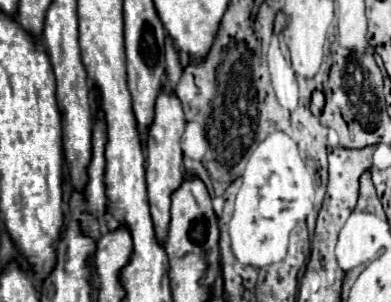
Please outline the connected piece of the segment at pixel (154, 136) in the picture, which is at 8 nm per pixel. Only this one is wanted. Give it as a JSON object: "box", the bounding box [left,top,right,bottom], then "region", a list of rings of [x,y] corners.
{"box":[146,87,186,239],"region":[[[166,87],[160,89],[154,107],[154,121],[146,131],[146,185],[148,185],[148,201],[152,209],[152,217],[156,223],[156,233],[160,239],[166,239],[168,215],[170,215],[170,195],[176,191],[184,179],[184,165],[182,165],[182,147],[180,135],[184,133],[186,119],[182,113],[180,99],[176,93],[168,91]]]}

